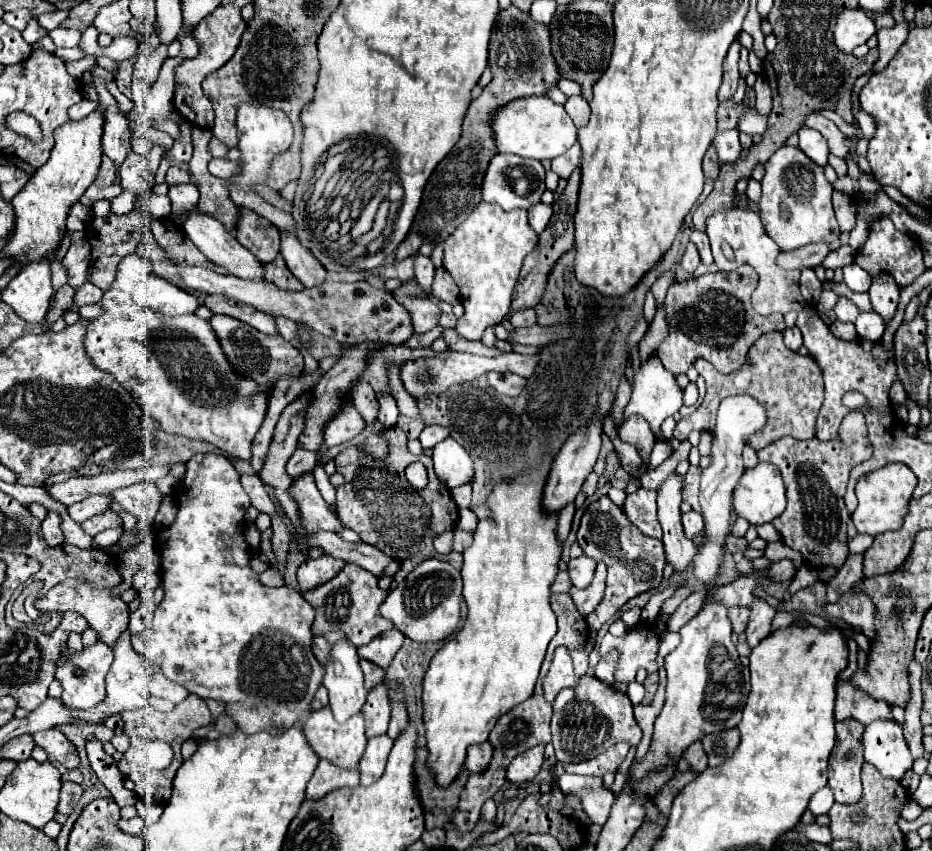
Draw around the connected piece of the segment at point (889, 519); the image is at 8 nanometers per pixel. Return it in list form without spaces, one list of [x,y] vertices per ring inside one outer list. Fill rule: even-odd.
[[[892,463],[886,465],[878,471],[872,471],[864,477],[858,479],[856,483],[856,497],[858,497],[858,507],[852,513],[852,523],[858,529],[858,533],[866,535],[880,535],[886,531],[896,531],[902,527],[904,515],[908,511],[908,501],[912,497],[912,491],[916,487],[916,475],[904,467],[902,463]]]

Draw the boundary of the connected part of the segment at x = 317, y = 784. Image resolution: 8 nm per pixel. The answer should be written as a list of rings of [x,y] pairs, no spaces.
[[[322,759],[308,783],[306,789],[306,797],[310,799],[318,799],[338,787],[356,787],[360,785],[360,771],[352,769],[352,771],[344,771],[340,767],[336,767],[334,763],[328,763],[328,759]]]

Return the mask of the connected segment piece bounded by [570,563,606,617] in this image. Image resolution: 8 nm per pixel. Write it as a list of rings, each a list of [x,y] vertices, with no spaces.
[[[598,563],[594,579],[586,589],[576,589],[576,587],[570,589],[570,595],[584,617],[596,609],[600,599],[604,599],[604,581],[606,581],[606,565]]]

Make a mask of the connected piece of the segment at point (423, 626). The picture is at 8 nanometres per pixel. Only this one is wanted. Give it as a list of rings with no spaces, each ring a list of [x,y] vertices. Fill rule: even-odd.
[[[426,559],[418,565],[402,585],[388,593],[386,601],[380,605],[380,613],[390,619],[406,637],[416,643],[434,643],[446,639],[460,623],[462,605],[462,577],[448,561]]]

